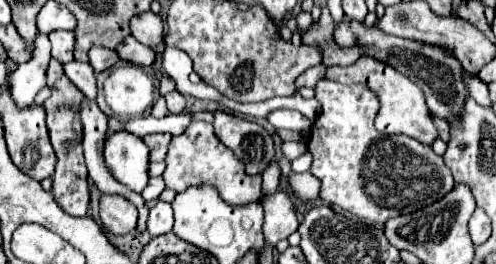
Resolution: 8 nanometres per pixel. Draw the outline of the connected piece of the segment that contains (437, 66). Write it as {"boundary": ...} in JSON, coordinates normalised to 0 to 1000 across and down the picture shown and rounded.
{"boundary":[[[708,76],[708,98],[712,98],[712,129],[720,129],[720,174],[736,197],[736,212],[760,220],[764,235],[792,250],[800,273],[817,280],[845,333],[853,333],[869,432],[901,455],[905,432],[921,432],[929,417],[942,341],[929,311],[929,242],[921,220],[913,220],[905,197],[897,197],[889,182],[861,174],[841,152],[788,136],[788,129],[776,129],[772,114],[760,114],[760,106],[740,106],[724,76]]]}

